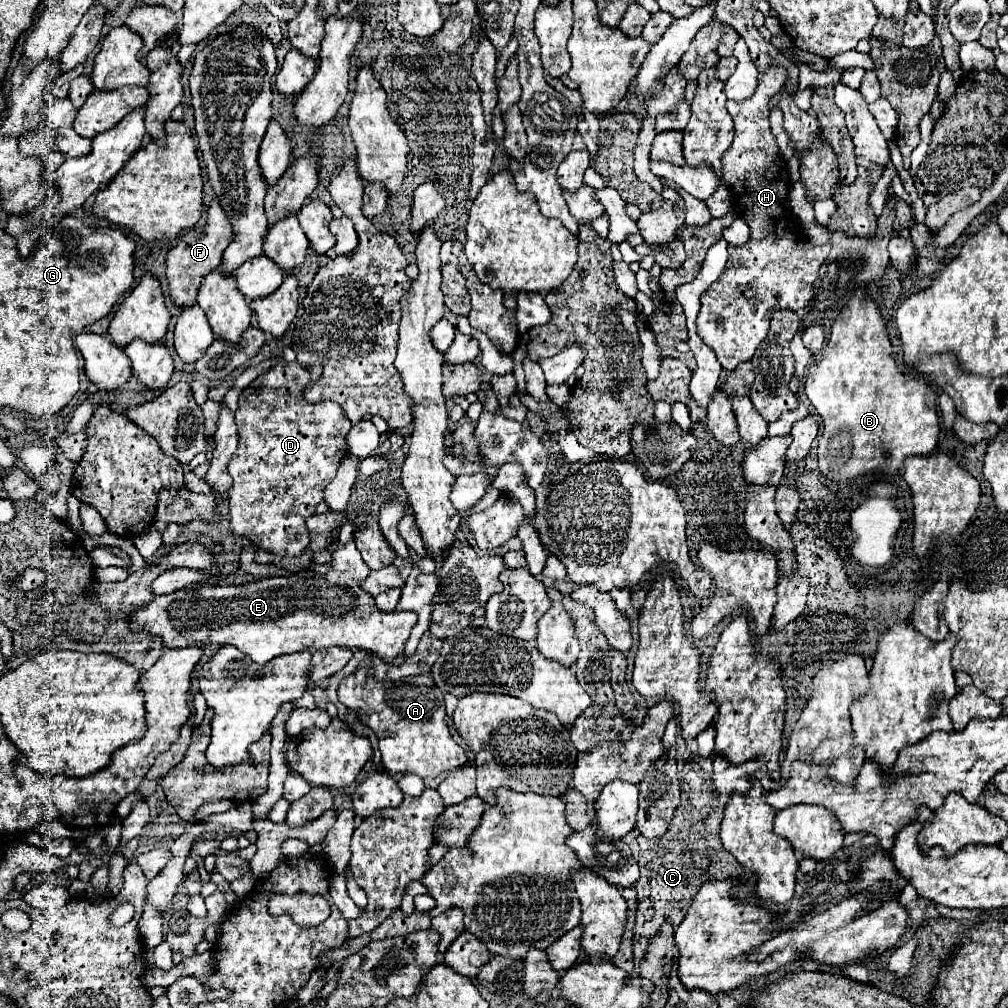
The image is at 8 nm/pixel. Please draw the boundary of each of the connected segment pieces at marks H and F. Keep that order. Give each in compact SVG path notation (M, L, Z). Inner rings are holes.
M773 65L759 75L759 87L753 97L745 101L727 101L727 111L735 121L735 139L721 157L721 171L723 171L723 181L731 191L735 213L747 221L751 229L751 237L745 245L739 247L729 245L729 261L721 277L701 295L701 311L697 315L697 335L703 339L703 343L709 349L715 351L719 363L727 371L733 371L739 363L749 361L753 357L757 345L765 339L769 331L771 311L777 309L799 311L809 305L809 301L813 299L813 285L817 281L819 267L831 249L831 245L821 245L821 247L809 245L809 241L805 241L805 233L801 233L799 219L791 213L787 205L791 179L785 169L787 163L781 159L777 141L769 129L769 109L767 109L769 99L781 91L781 85L785 83L785 73L787 71L783 67Z
M213 201L207 211L207 225L185 233L183 239L167 253L165 277L169 281L169 295L177 307L195 305L201 279L221 265L221 255L229 245L229 237L231 237L231 221L225 215L225 211L219 207L219 203Z

